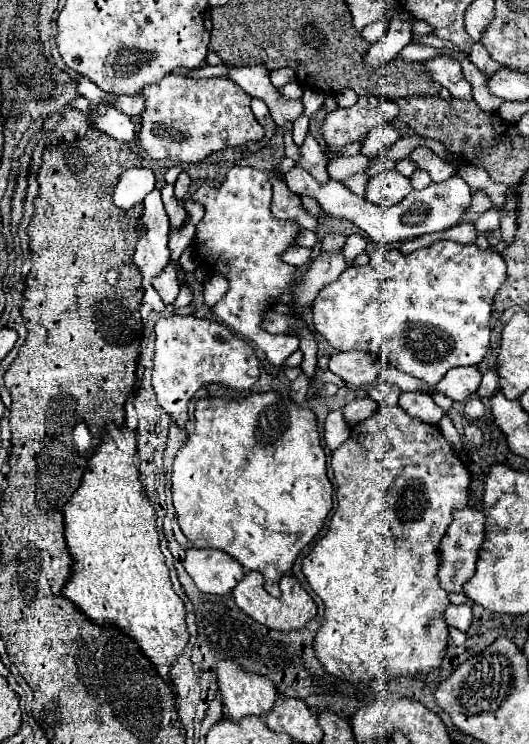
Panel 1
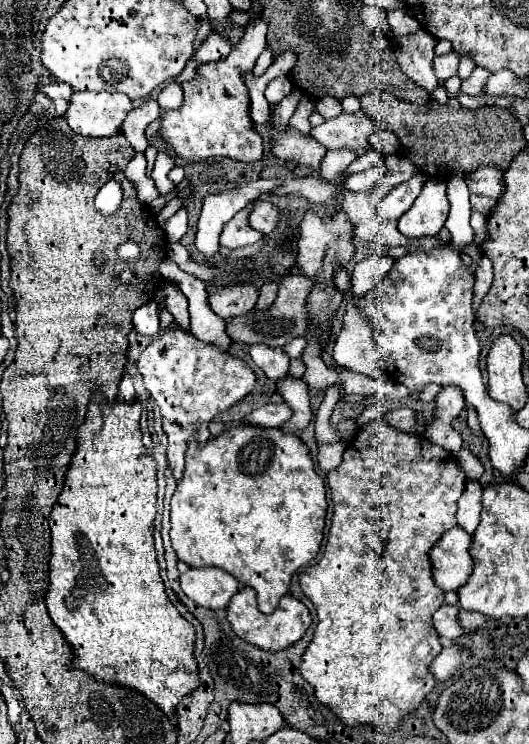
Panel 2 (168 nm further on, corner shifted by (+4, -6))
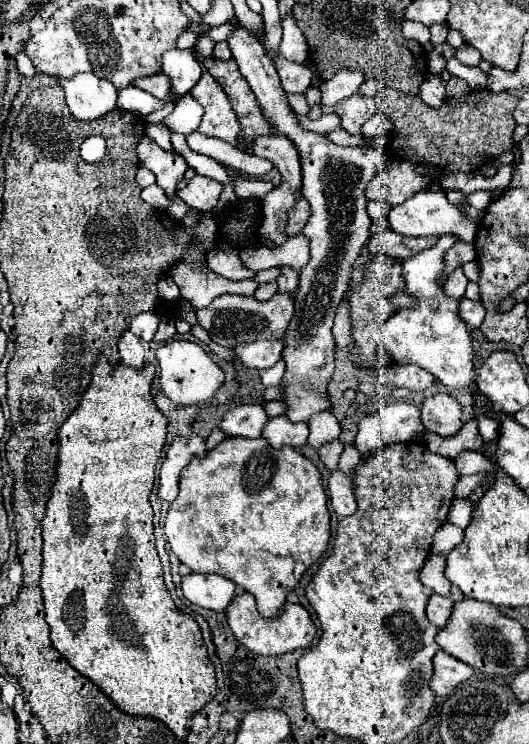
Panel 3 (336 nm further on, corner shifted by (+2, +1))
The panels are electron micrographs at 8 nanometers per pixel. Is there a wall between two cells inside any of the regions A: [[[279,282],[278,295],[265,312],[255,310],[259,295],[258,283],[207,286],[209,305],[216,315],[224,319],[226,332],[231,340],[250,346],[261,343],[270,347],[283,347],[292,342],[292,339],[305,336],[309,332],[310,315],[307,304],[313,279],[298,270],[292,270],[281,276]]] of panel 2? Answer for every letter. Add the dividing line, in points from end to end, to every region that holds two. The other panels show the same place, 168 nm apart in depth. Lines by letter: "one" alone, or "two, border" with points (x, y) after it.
A: two, border (255, 311), (233, 316), (225, 322)

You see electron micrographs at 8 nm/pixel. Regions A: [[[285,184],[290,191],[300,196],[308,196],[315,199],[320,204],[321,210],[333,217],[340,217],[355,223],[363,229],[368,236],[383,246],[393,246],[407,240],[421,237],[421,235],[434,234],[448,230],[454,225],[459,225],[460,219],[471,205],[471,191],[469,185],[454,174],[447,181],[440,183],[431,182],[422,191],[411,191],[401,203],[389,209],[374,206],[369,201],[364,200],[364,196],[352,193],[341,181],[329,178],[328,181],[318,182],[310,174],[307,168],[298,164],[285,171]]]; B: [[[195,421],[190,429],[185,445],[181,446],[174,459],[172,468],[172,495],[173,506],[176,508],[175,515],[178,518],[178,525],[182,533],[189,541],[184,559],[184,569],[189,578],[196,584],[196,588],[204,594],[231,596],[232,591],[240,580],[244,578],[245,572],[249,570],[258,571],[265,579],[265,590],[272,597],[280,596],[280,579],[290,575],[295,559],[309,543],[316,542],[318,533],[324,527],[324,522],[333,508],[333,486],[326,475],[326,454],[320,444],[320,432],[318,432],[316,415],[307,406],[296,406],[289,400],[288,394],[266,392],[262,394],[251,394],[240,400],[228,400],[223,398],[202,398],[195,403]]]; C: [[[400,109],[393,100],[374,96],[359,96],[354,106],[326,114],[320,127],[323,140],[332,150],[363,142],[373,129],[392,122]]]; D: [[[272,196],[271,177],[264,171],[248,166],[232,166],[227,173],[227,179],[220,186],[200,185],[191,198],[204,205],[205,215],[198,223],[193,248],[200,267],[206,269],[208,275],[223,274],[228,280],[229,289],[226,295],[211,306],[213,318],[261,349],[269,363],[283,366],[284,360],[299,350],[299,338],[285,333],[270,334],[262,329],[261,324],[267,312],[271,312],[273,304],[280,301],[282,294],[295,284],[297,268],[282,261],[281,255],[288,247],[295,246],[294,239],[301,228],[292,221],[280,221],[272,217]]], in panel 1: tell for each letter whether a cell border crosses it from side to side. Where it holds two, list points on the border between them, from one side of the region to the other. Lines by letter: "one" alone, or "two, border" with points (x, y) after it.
A: one
B: two, border (190, 546), (192, 545), (197, 549), (222, 550), (232, 556), (246, 570)
C: one
D: one

